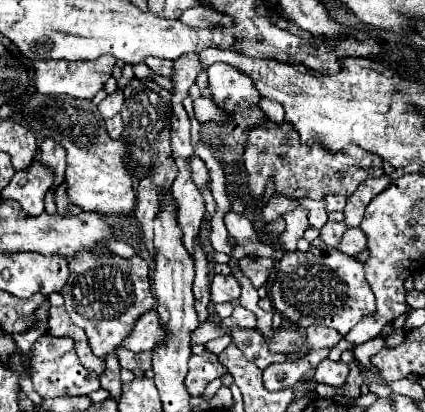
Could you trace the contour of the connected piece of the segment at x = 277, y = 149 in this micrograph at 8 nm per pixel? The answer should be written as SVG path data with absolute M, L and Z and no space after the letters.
M267 118L261 124L247 130L247 144L245 144L245 152L243 152L243 162L245 162L247 174L249 174L247 192L251 198L261 198L267 190L267 182L275 184L275 190L273 190L275 196L287 196L287 198L309 196L313 200L323 200L327 194L349 196L355 192L355 188L363 180L379 178L383 174L383 160L379 156L373 156L361 148L353 148L351 154L331 154L319 146L303 146L299 142L297 132L291 128L291 124L287 120L283 124L277 124L277 122L271 122Z

